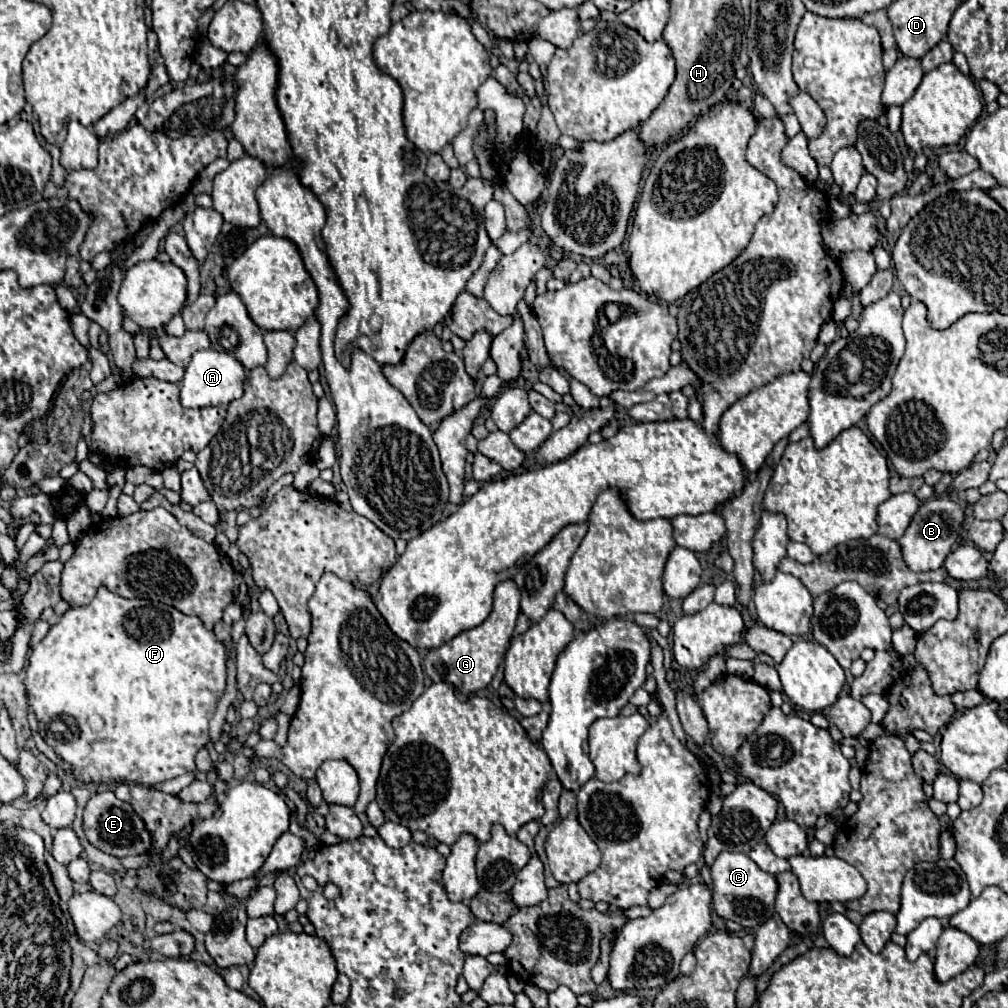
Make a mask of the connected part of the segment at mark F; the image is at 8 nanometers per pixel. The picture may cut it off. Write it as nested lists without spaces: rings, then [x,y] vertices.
[[[99,588],[97,596],[89,606],[69,608],[61,616],[61,620],[55,626],[51,626],[49,634],[33,648],[29,656],[25,682],[29,692],[29,706],[35,710],[35,716],[39,722],[39,734],[61,760],[73,766],[71,770],[67,770],[67,774],[71,774],[75,780],[83,784],[125,782],[125,784],[153,786],[195,770],[195,754],[199,752],[199,748],[203,748],[209,742],[209,720],[213,718],[217,702],[225,692],[225,680],[227,680],[225,662],[227,662],[225,646],[217,642],[215,634],[207,630],[197,616],[187,616],[175,610],[173,606],[153,602],[153,600],[127,600],[109,592],[107,588]]]

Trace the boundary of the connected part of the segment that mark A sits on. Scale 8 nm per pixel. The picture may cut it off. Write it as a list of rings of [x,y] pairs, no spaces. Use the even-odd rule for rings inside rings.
[[[213,348],[199,350],[191,356],[191,362],[185,368],[181,380],[181,404],[185,408],[203,408],[203,406],[227,406],[231,400],[243,394],[245,370],[239,360],[227,352],[217,352]]]

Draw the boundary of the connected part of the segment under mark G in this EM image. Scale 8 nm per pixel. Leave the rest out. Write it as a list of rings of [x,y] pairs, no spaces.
[[[505,580],[505,582],[497,584],[495,602],[493,602],[493,610],[491,610],[489,618],[483,624],[457,634],[453,640],[445,642],[443,646],[429,650],[423,660],[425,674],[433,682],[453,684],[455,688],[459,688],[461,694],[471,694],[475,690],[485,688],[491,682],[493,674],[497,672],[497,668],[509,648],[515,620],[519,616],[519,600],[521,600],[521,592],[513,580]]]

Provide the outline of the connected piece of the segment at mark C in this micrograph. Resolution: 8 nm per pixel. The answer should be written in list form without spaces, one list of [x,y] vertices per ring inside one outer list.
[[[723,852],[711,864],[711,892],[713,892],[713,908],[715,912],[725,918],[741,924],[747,930],[755,930],[763,922],[767,922],[775,914],[775,894],[777,882],[775,876],[763,872],[747,854],[737,852]]]

